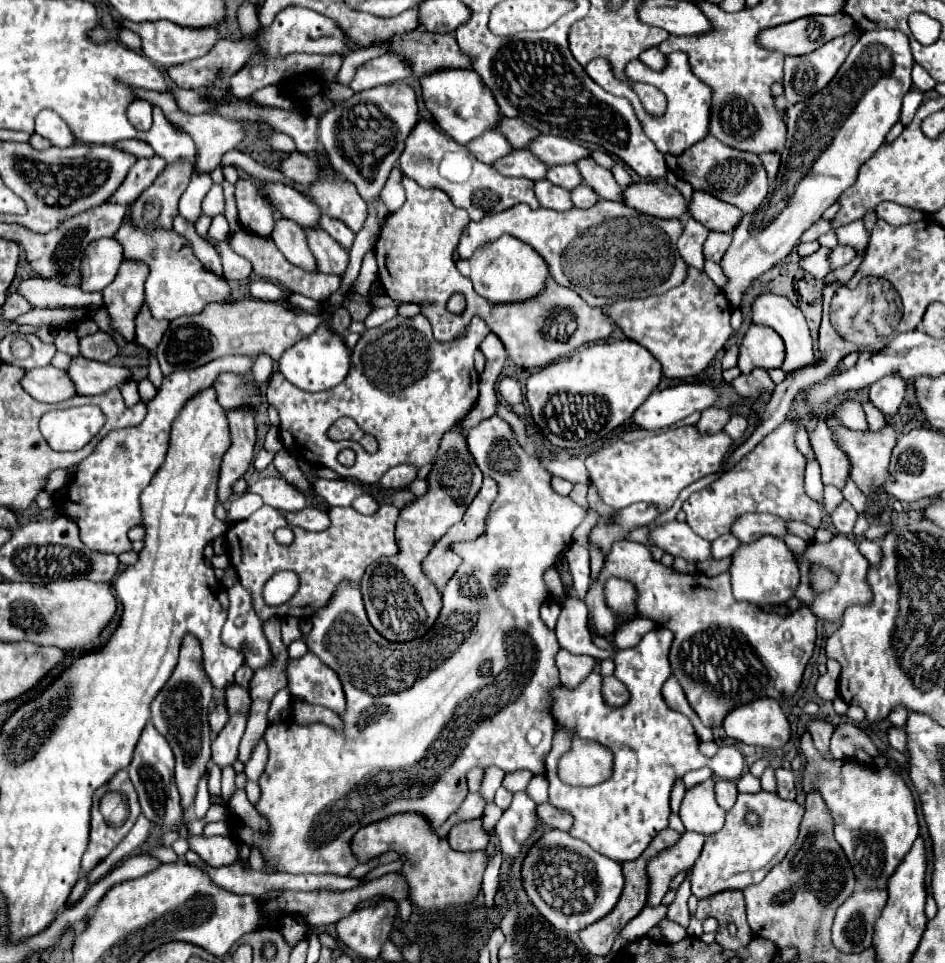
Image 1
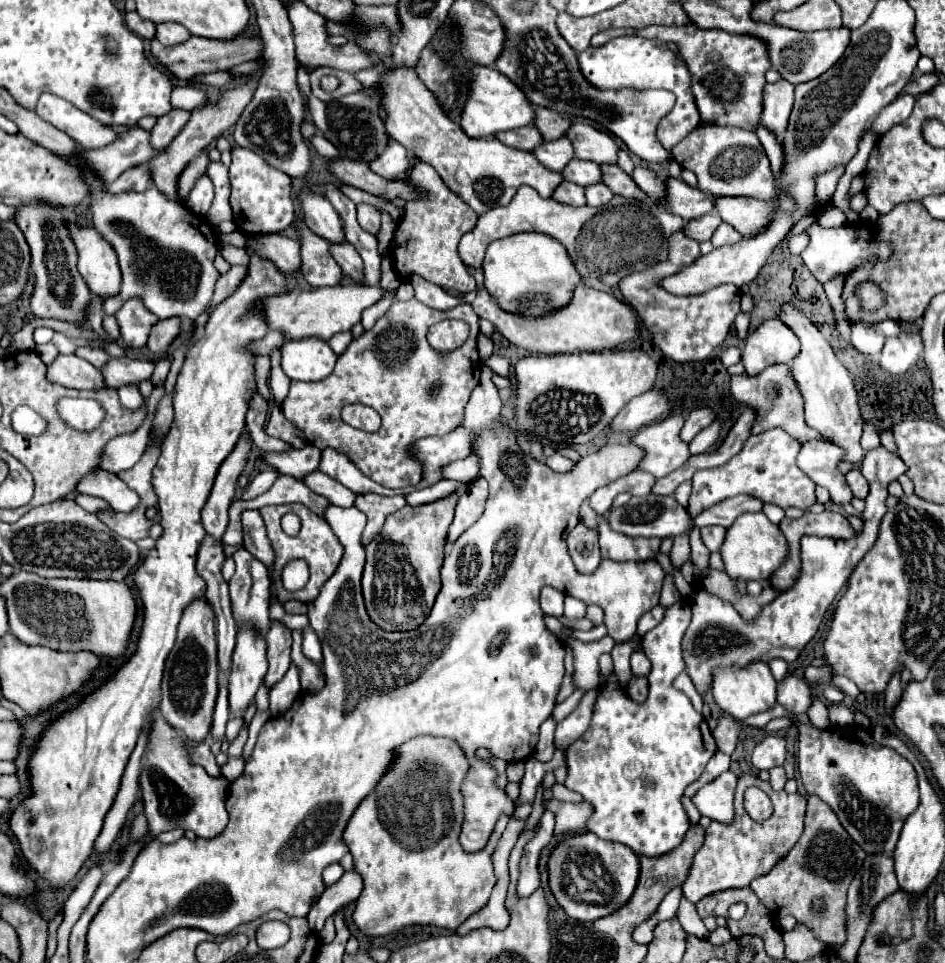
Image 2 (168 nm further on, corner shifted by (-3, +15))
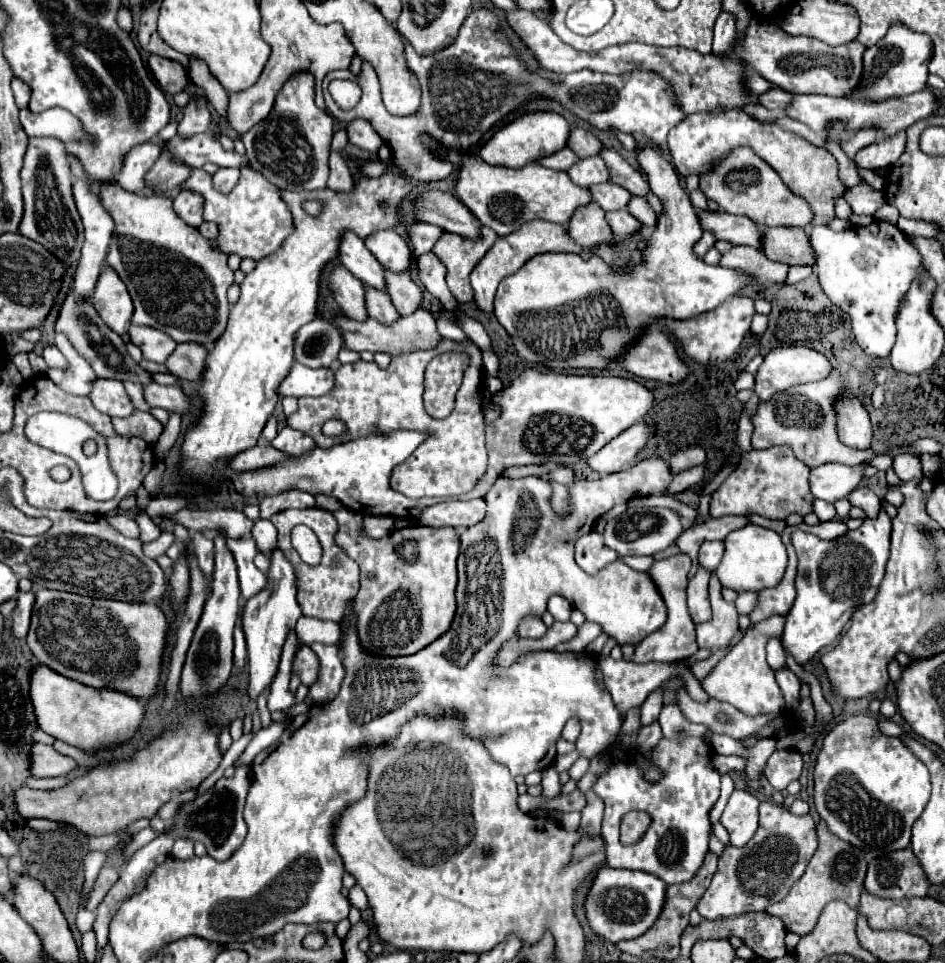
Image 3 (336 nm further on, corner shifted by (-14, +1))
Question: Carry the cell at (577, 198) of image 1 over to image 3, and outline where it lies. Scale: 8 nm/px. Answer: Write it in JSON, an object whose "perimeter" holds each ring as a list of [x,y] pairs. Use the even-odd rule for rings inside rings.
{"perimeter":[[[614,210],[614,212],[606,212],[606,222],[610,224],[612,232],[626,238],[626,234],[634,234],[638,232],[638,228],[642,226],[628,210]]]}

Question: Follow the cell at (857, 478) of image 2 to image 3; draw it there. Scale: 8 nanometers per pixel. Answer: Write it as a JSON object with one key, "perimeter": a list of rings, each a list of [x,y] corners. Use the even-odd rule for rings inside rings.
{"perimeter":[[[856,488],[848,500],[852,506],[862,508],[868,518],[876,518],[880,512],[880,498],[870,488]]]}

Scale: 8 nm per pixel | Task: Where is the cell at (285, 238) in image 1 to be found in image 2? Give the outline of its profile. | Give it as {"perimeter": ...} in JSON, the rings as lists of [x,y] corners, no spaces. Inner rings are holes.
{"perimeter":[[[299,222],[301,232],[301,274],[311,286],[337,286],[343,278],[343,270],[329,252],[327,240],[311,234],[309,228]]]}

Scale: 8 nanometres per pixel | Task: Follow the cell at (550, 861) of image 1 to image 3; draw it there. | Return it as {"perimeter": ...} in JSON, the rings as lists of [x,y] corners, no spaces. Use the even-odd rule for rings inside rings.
{"perimeter":[[[602,866],[592,880],[592,886],[588,890],[584,910],[586,910],[586,920],[588,926],[592,928],[594,934],[610,940],[610,942],[620,942],[620,940],[630,940],[642,936],[646,930],[652,928],[656,918],[662,912],[664,904],[664,892],[666,892],[666,882],[662,882],[654,874],[646,874],[640,870],[618,870],[610,866]]]}

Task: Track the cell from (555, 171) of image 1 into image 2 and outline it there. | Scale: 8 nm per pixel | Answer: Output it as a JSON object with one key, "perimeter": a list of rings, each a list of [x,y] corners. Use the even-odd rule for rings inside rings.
{"perimeter":[[[573,160],[571,164],[567,164],[567,168],[563,170],[563,176],[565,180],[573,182],[573,184],[579,184],[579,186],[591,186],[591,184],[597,184],[601,182],[601,166],[597,164],[591,164],[587,160]]]}

